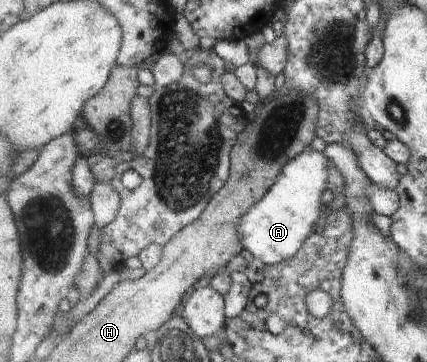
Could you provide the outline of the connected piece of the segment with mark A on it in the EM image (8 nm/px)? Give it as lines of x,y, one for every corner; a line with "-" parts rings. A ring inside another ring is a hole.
308,149
284,168
280,180
240,223
238,232
244,248
265,266
279,265
296,257
305,242
315,233
321,216
321,198
329,183
329,158
323,152

